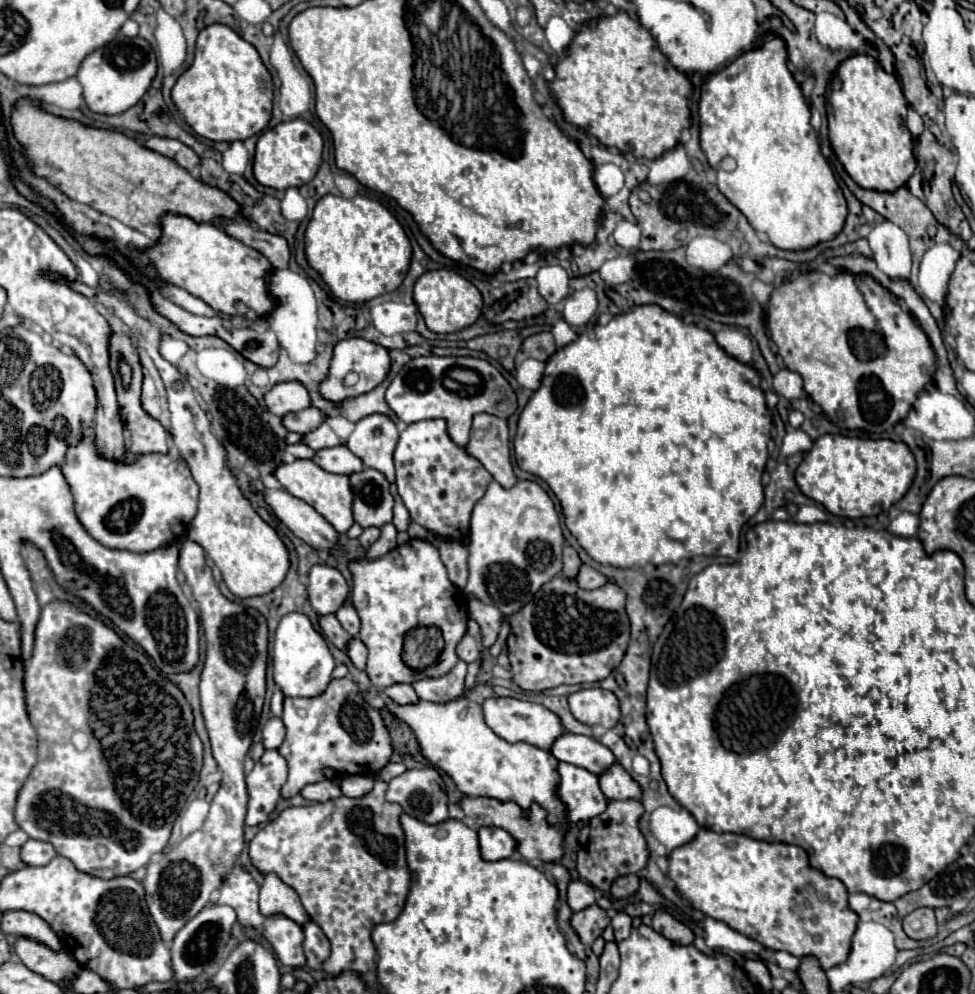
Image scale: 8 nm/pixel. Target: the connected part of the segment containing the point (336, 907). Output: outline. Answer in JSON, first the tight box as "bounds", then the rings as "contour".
{"bounds":[249,772,411,976],"contour":[[[379,772],[373,774],[375,788],[365,798],[345,798],[317,802],[311,806],[285,808],[275,820],[267,822],[255,838],[249,842],[249,854],[253,864],[261,872],[277,872],[279,878],[295,888],[309,918],[331,940],[331,956],[323,962],[323,970],[331,976],[341,972],[375,972],[371,930],[381,922],[395,920],[403,906],[411,884],[411,874],[405,860],[405,834],[399,824],[401,806],[385,800],[387,782]]]}

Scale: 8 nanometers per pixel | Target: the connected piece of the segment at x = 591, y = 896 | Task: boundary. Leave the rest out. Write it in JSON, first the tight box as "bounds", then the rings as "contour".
{"bounds":[567,880,597,912],"contour":[[[573,880],[567,890],[567,900],[569,900],[571,910],[579,912],[579,910],[585,910],[587,906],[595,904],[597,896],[595,896],[593,886],[589,886],[587,882],[581,882],[581,880]]]}

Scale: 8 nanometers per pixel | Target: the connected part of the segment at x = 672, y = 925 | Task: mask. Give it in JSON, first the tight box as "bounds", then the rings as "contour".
{"bounds":[653,910,693,944],"contour":[[[657,910],[653,914],[653,930],[663,934],[665,938],[677,942],[677,944],[691,944],[693,942],[693,932],[679,920],[675,920],[671,914]]]}

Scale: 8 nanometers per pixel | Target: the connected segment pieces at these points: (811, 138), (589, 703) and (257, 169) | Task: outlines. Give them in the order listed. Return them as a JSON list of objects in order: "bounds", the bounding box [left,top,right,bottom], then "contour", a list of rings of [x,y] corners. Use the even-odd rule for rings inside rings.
[{"bounds":[699,32,847,250],"contour":[[[765,32],[763,34],[763,40],[757,48],[749,50],[749,52],[743,52],[739,58],[735,58],[729,66],[721,68],[719,72],[713,72],[707,76],[705,84],[701,86],[701,98],[699,98],[699,144],[701,144],[701,150],[705,152],[707,156],[707,162],[711,166],[717,168],[717,188],[721,190],[721,194],[725,194],[725,198],[729,198],[729,202],[733,202],[733,206],[737,206],[737,210],[741,210],[745,214],[745,218],[749,218],[749,224],[761,232],[761,234],[767,234],[767,238],[777,246],[777,248],[783,248],[783,250],[803,250],[803,248],[811,248],[823,240],[831,240],[833,236],[837,236],[845,224],[845,216],[847,216],[847,202],[843,198],[843,192],[833,176],[833,170],[829,168],[827,160],[823,158],[821,150],[819,150],[819,142],[817,142],[817,134],[813,130],[813,126],[809,124],[811,120],[811,112],[809,112],[809,106],[805,102],[805,96],[801,92],[801,86],[797,84],[797,80],[793,78],[793,74],[789,72],[787,68],[787,46],[785,46],[785,40],[777,34],[771,34],[771,32]],[[731,156],[735,160],[735,170],[733,172],[725,172],[725,170],[719,170],[719,164],[723,158]]]},{"bounds":[569,688,621,730],"contour":[[[585,688],[569,696],[569,708],[573,716],[589,726],[603,726],[605,730],[613,728],[621,716],[619,700],[613,692],[603,688]]]},{"bounds":[253,118,323,190],"contour":[[[295,118],[289,122],[281,122],[271,130],[265,130],[259,136],[257,150],[255,150],[255,162],[253,162],[253,174],[259,184],[287,190],[291,186],[303,186],[307,184],[319,170],[323,156],[323,138],[321,134],[305,120]]]}]

